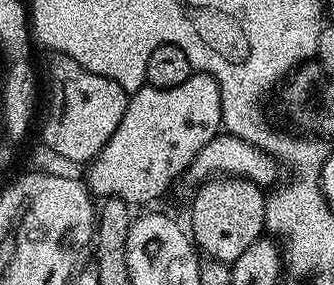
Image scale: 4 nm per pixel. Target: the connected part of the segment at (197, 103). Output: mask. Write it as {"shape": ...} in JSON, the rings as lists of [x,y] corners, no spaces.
{"shape":[[[194,72],[187,80],[183,80],[183,84],[179,84],[179,88],[171,88],[170,90],[160,90],[159,88],[146,84],[130,97],[123,120],[119,120],[119,128],[115,128],[115,136],[111,136],[111,140],[107,140],[107,144],[99,152],[99,156],[88,163],[87,170],[89,170],[89,178],[87,177],[87,185],[98,199],[118,198],[126,202],[131,208],[148,207],[145,206],[148,202],[153,202],[156,198],[163,197],[164,194],[168,192],[169,185],[171,185],[180,174],[184,175],[186,171],[188,171],[189,165],[195,160],[195,156],[199,156],[202,148],[205,147],[212,138],[217,137],[221,129],[221,89],[210,74]]]}

